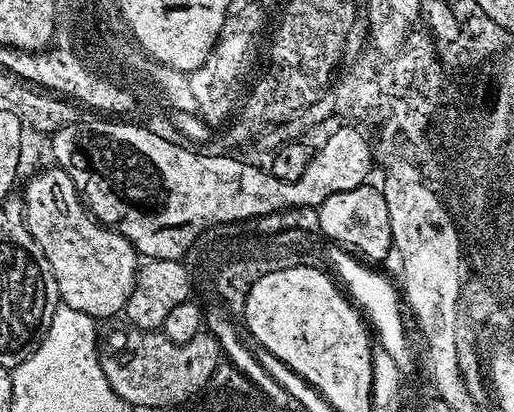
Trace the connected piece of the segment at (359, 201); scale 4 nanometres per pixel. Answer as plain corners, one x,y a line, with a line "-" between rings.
365,184
330,195
318,208
320,232
329,241
360,250
364,255
382,260
393,251
392,226
388,204
383,191

